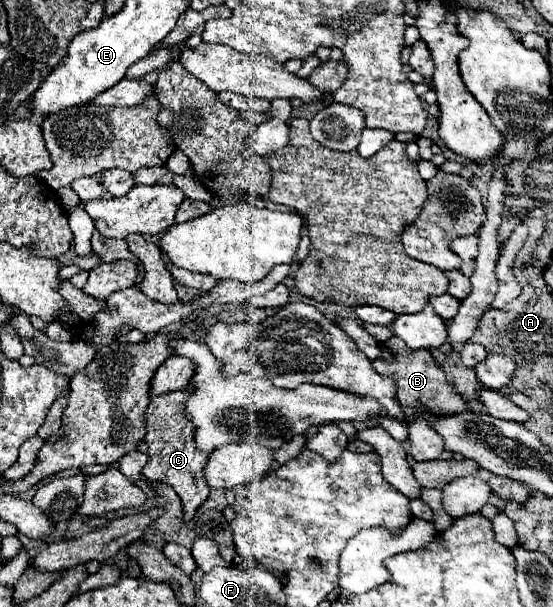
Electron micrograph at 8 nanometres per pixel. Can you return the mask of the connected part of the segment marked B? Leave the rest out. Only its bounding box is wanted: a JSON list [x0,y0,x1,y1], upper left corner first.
[373,336,469,414]

